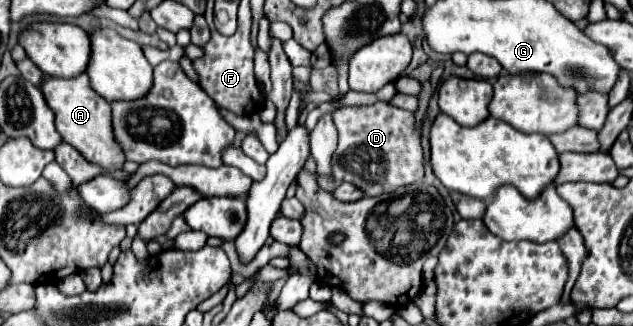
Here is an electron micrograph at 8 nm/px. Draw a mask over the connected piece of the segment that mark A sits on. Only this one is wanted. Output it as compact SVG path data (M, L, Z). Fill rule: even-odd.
M86 74L78 78L46 76L40 90L44 92L48 106L56 114L56 130L70 146L74 146L90 164L106 170L122 170L122 166L126 164L126 156L120 144L116 144L116 138L112 136L112 106L102 96L96 96L96 92L92 92Z

